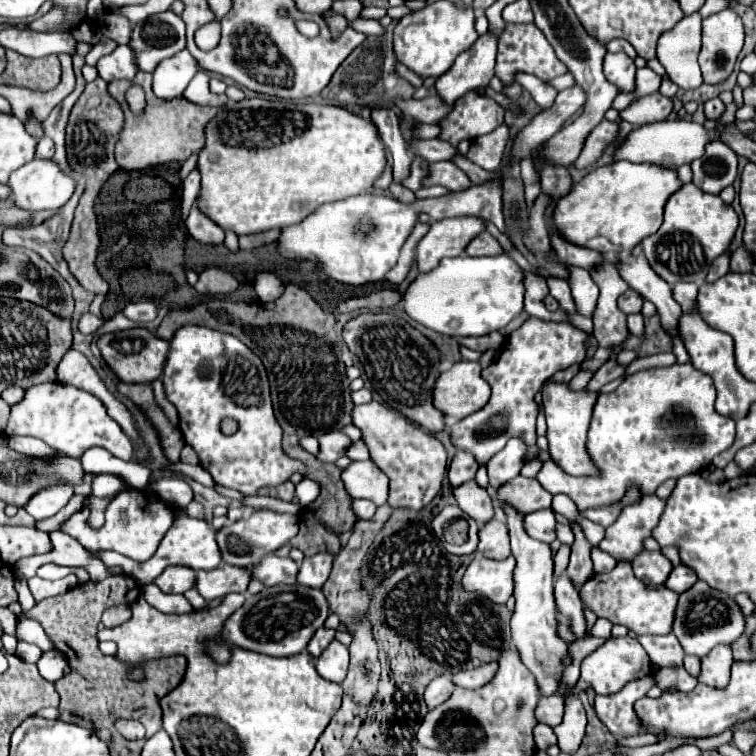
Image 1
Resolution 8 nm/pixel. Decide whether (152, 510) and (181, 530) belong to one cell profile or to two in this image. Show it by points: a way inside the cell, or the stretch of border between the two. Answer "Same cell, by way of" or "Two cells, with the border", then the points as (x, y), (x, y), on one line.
Two cells, with the border (95, 552), (115, 551), (137, 562), (146, 562), (155, 554), (169, 528), (182, 514)

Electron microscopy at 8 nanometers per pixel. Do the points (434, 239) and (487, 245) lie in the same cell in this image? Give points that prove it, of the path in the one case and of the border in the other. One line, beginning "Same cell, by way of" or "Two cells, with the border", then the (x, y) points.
Two cells, with the border (466, 255), (466, 249), (467, 246), (470, 244), (470, 241), (486, 230)

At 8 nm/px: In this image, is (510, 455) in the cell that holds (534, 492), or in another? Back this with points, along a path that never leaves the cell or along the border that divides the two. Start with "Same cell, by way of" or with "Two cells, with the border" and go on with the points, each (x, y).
Two cells, with the border (493, 490), (499, 489), (503, 484), (506, 484), (508, 481), (514, 480), (517, 476), (520, 475)

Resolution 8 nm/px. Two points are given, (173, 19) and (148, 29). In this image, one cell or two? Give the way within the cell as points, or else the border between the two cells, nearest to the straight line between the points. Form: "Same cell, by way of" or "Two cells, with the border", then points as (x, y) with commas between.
Same cell, by way of (157, 21)

